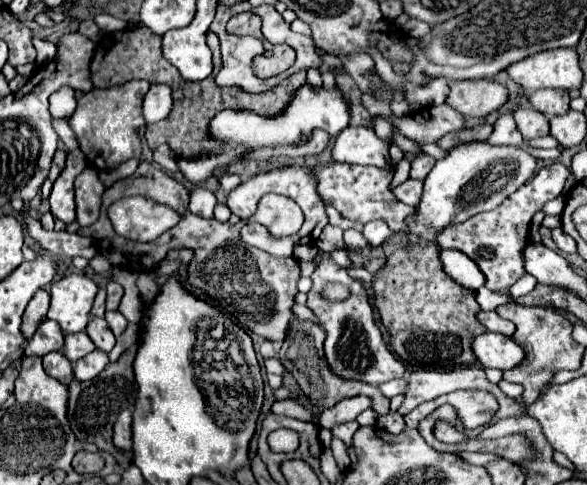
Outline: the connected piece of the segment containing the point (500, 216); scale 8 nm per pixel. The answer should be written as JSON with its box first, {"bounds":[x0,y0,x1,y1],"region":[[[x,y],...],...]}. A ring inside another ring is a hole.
{"bounds":[435,162,571,292],"region":[[[555,162],[551,166],[543,166],[541,170],[535,172],[535,176],[531,178],[529,184],[525,184],[523,188],[513,192],[495,210],[475,214],[473,218],[469,218],[461,224],[451,224],[451,226],[445,226],[441,232],[437,232],[437,238],[435,238],[437,246],[441,250],[459,250],[459,252],[467,254],[471,260],[475,260],[475,264],[481,268],[481,272],[487,278],[489,290],[497,290],[497,292],[509,290],[509,286],[521,274],[525,274],[523,260],[519,258],[519,254],[521,254],[523,246],[529,242],[527,232],[529,232],[531,216],[535,212],[539,212],[547,200],[553,200],[561,194],[563,184],[569,174],[571,172],[559,162]],[[529,186],[533,188],[533,192],[529,190]]]}

